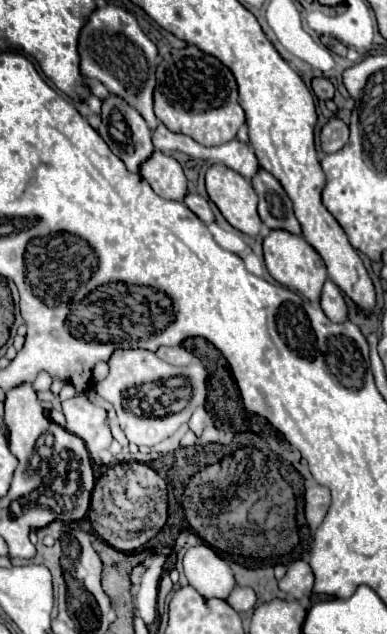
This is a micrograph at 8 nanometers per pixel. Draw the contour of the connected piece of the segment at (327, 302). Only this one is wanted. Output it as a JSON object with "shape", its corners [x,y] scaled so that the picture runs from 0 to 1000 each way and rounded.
{"shape":[[[842,442],[837,448],[837,457],[832,457],[832,489],[837,495],[858,505],[858,508],[894,508],[899,505],[899,483],[894,483],[894,473],[879,461],[879,454],[858,445],[858,442]]]}

